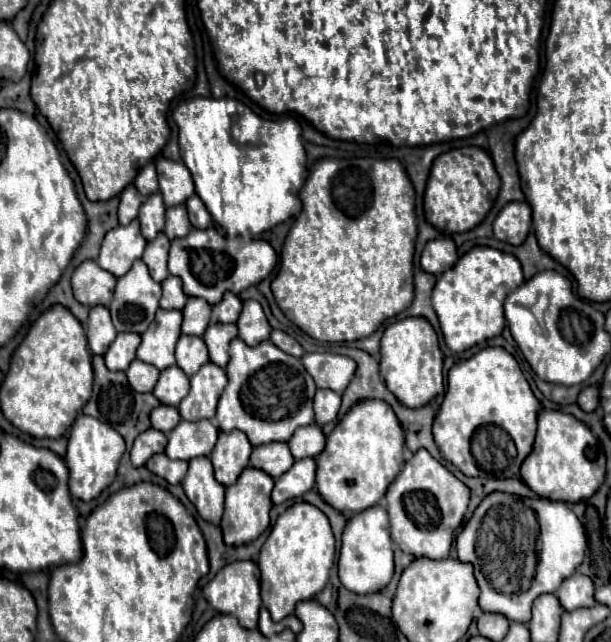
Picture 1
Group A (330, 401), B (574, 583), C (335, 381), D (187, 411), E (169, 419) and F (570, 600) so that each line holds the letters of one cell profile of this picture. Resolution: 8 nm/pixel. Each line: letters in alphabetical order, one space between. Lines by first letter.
A
B F
C
D
E

